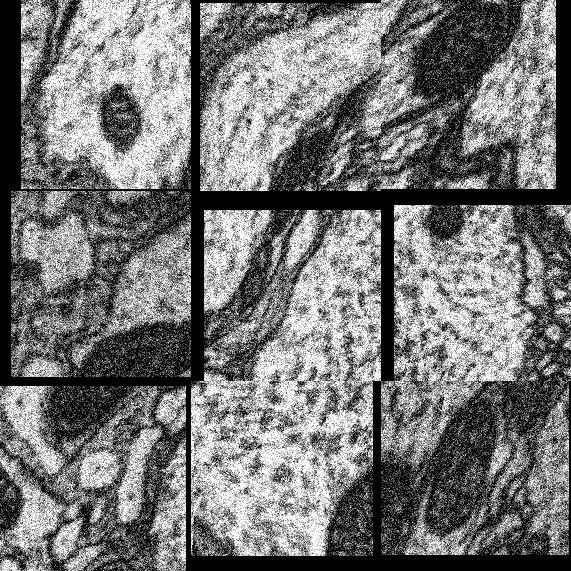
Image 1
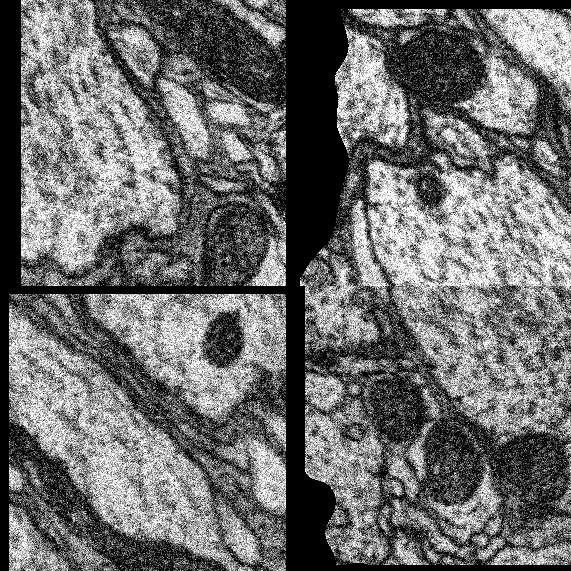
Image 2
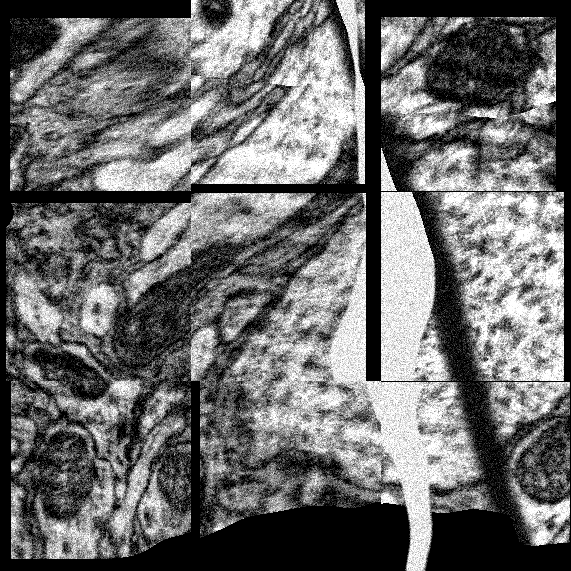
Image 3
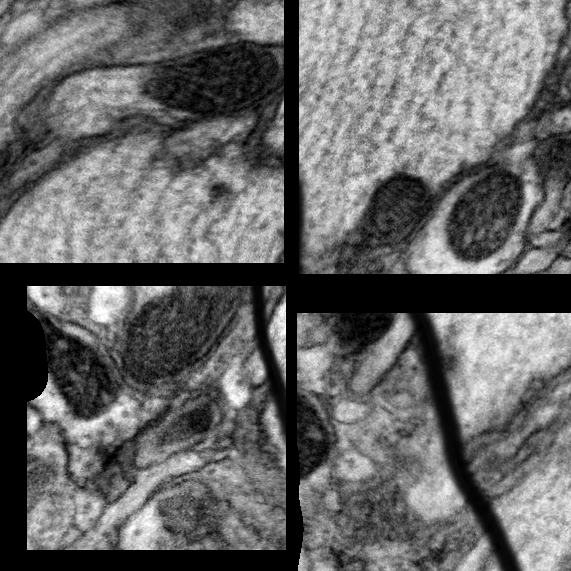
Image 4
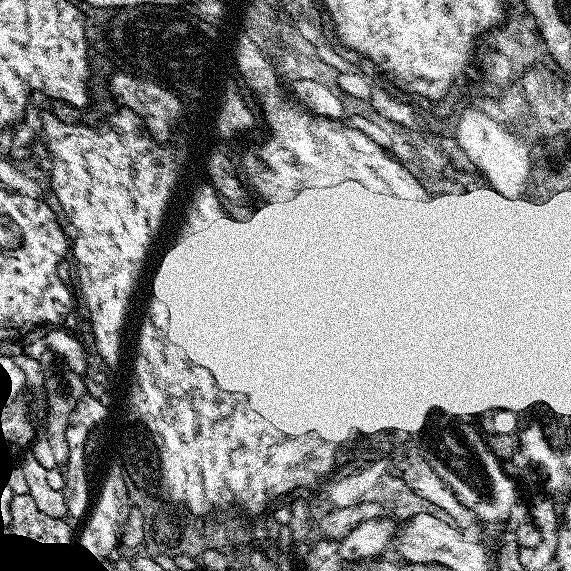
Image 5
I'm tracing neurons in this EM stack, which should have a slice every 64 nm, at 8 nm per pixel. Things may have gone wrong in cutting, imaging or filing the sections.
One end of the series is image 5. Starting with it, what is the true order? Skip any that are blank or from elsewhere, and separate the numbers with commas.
5, 4, 3, 2, 1

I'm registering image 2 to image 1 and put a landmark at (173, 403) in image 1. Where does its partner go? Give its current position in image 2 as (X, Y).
(138, 41)

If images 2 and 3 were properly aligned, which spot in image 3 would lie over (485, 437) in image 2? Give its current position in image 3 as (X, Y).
(521, 437)

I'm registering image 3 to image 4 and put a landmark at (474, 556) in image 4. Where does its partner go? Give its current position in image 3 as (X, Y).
(179, 210)

